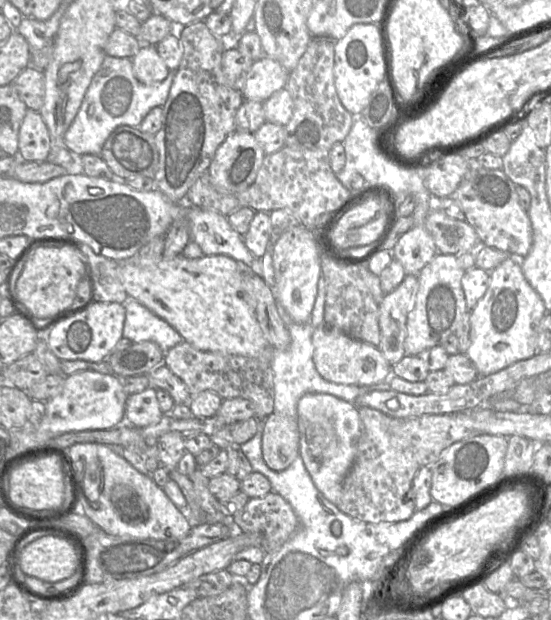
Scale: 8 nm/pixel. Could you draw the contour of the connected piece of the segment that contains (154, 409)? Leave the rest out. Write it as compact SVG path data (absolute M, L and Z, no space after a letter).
M153 387L129 395L125 405L126 423L135 427L148 427L158 423L163 416Z

